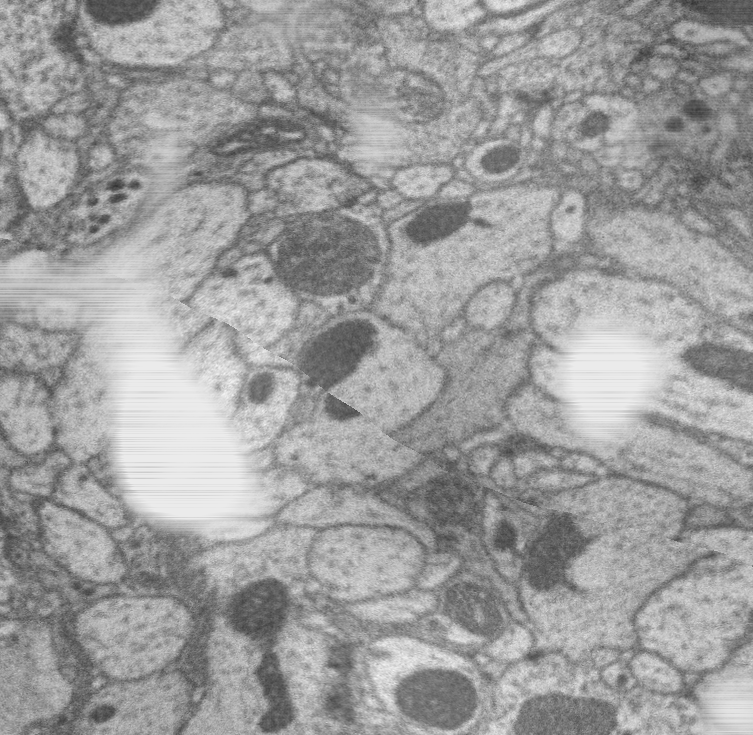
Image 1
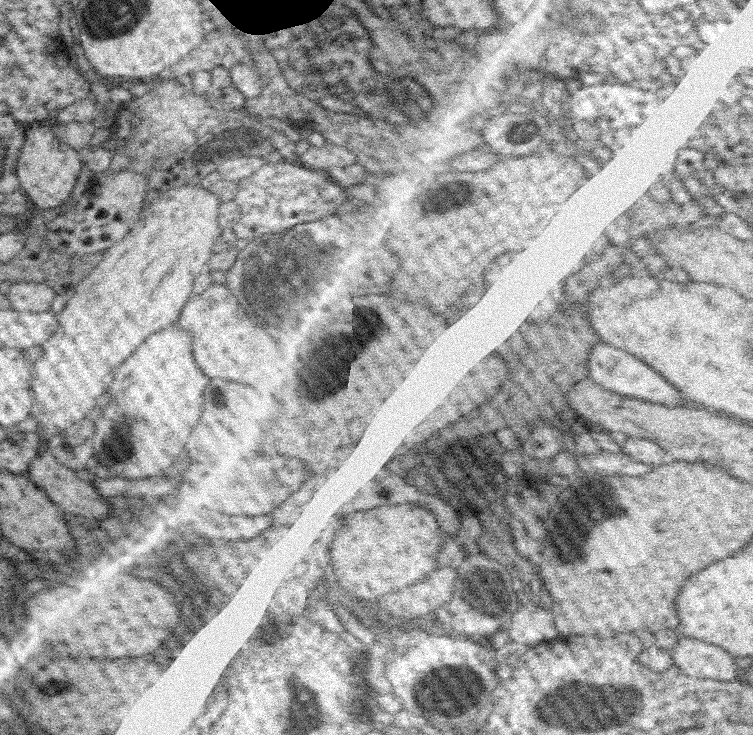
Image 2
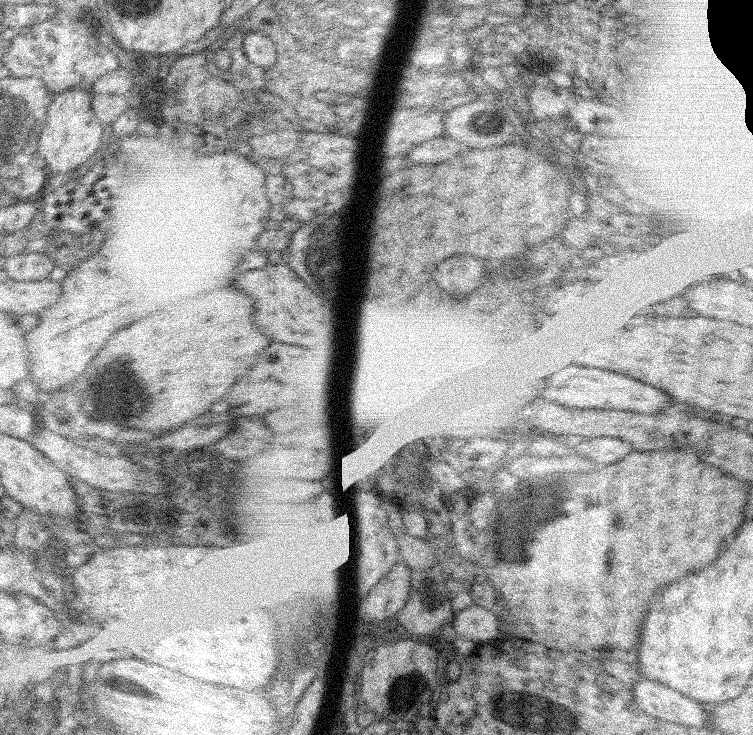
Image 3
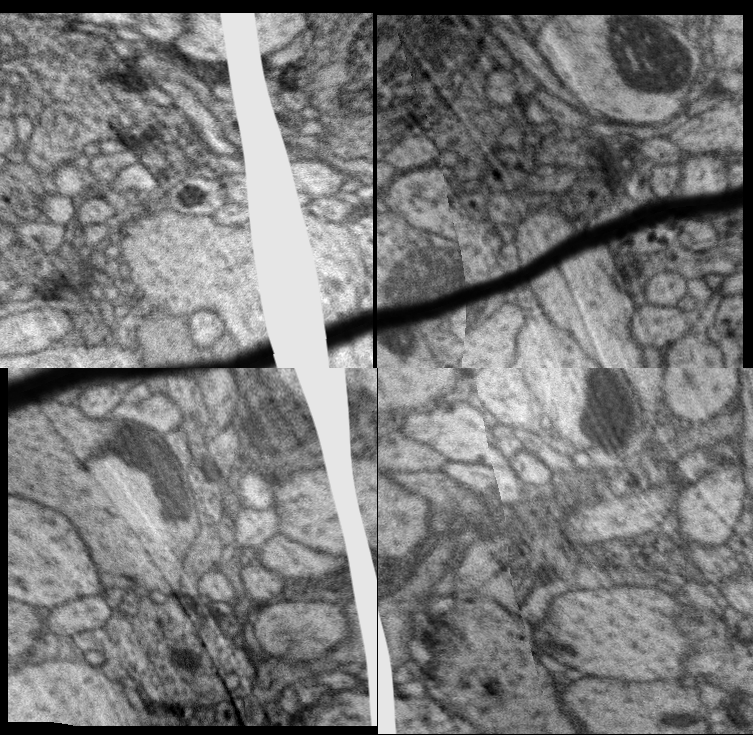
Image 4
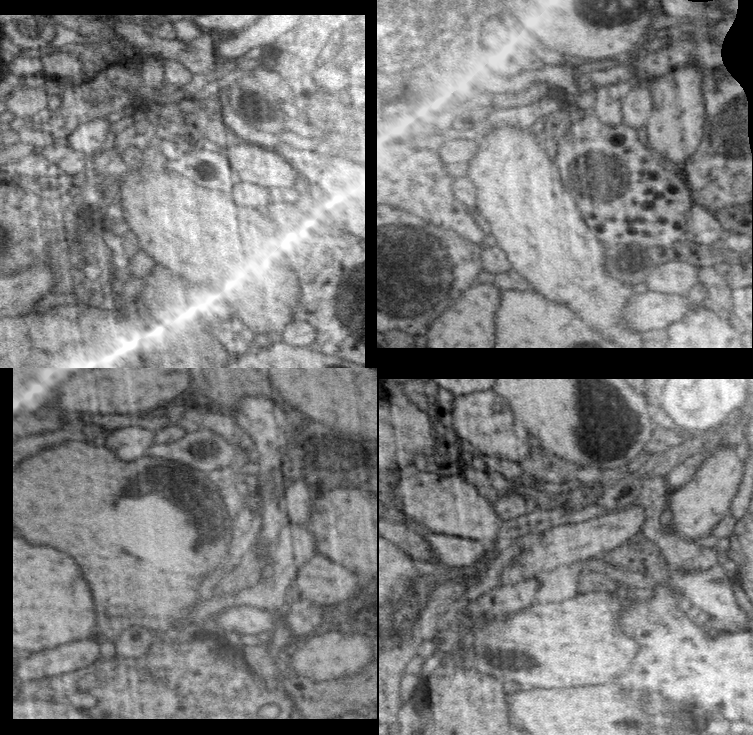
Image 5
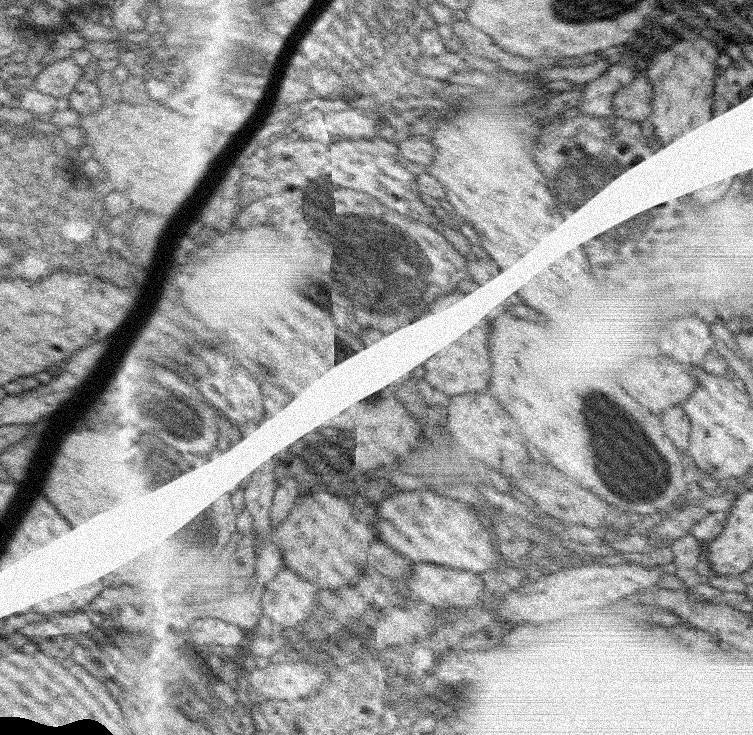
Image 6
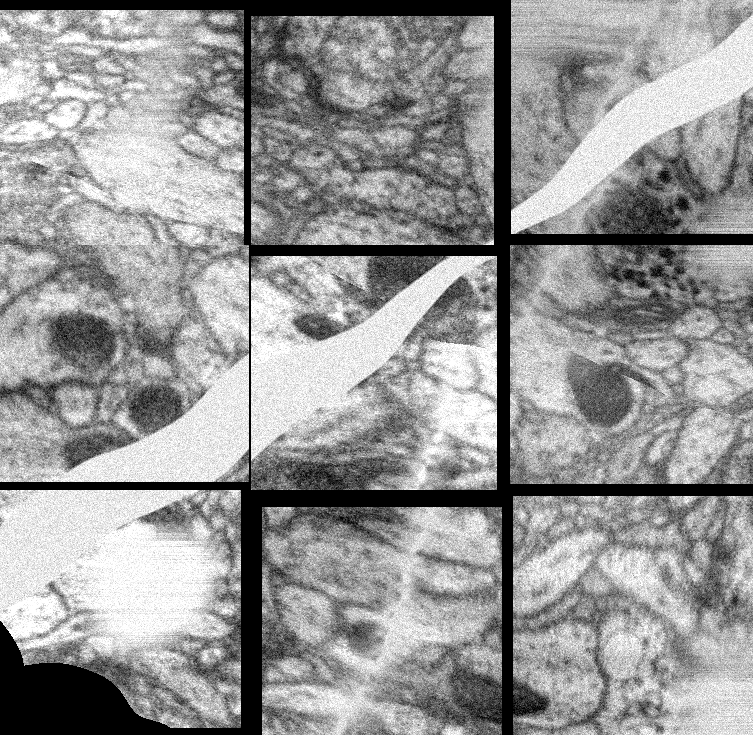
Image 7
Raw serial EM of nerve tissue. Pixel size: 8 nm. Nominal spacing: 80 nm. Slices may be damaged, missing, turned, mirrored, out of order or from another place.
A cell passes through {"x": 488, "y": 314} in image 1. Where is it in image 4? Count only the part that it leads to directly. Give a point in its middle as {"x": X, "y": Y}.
{"x": 205, "y": 329}

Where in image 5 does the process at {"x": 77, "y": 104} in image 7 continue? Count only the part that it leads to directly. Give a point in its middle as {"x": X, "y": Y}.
{"x": 87, "y": 138}

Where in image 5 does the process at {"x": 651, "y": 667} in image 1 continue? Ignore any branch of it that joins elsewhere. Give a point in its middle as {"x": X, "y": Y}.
{"x": 49, "y": 664}

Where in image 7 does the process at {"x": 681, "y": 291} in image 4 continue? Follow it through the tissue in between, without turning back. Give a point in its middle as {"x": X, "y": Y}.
{"x": 697, "y": 323}

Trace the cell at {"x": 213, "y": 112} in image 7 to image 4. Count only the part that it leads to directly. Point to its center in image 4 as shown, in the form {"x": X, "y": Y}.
{"x": 317, "y": 178}

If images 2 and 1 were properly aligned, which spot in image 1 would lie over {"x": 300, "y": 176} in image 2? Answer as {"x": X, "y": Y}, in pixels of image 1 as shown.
{"x": 336, "y": 166}

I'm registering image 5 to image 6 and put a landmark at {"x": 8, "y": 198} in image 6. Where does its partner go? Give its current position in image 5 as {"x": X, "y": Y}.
{"x": 27, "y": 244}

